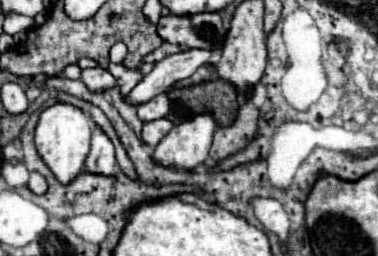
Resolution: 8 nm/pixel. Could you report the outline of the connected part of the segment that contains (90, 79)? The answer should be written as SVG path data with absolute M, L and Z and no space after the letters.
M102 67L84 69L84 71L82 71L82 81L84 81L84 85L86 85L90 91L94 91L94 93L112 89L112 87L116 85L116 79L110 75L110 71L108 71L108 69L102 69Z

